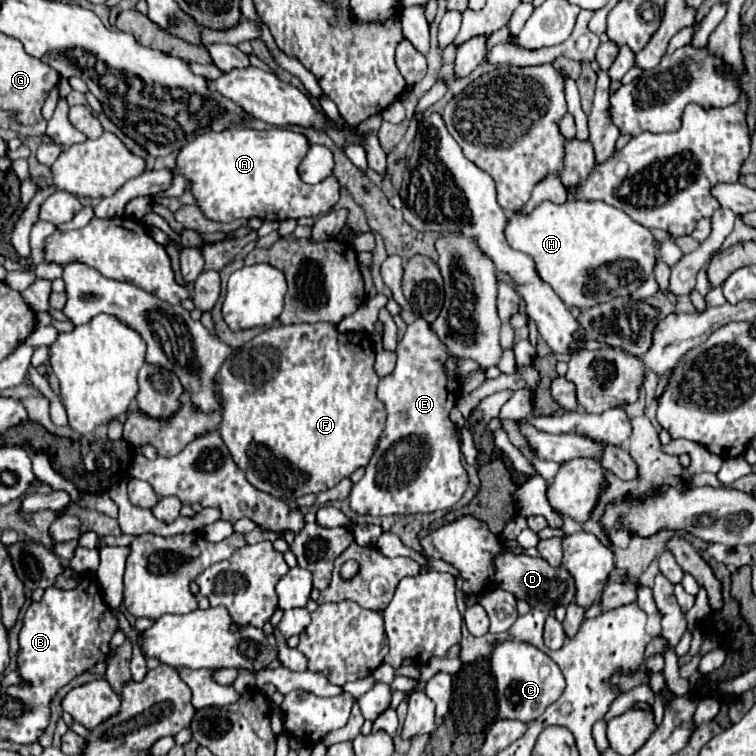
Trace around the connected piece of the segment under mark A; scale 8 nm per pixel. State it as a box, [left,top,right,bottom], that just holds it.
[177,126,339,220]

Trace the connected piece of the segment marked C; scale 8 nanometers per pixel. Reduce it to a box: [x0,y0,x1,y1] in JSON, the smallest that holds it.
[489,640,563,722]

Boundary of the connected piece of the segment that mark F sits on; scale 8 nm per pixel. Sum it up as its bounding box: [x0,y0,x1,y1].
[219,324,385,500]

